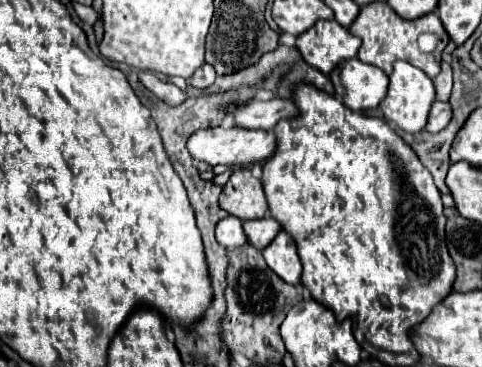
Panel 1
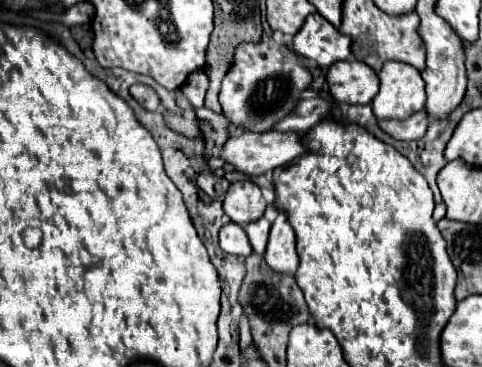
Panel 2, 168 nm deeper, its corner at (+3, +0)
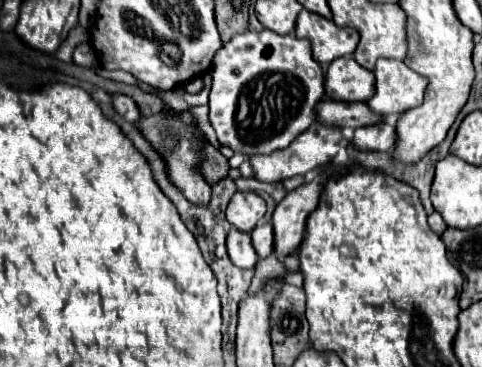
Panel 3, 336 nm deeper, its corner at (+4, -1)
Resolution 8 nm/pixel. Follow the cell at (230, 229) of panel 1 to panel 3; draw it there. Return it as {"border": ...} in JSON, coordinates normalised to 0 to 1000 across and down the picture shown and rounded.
{"border":[[[481,621],[473,638],[473,692],[477,708],[498,730],[527,730],[535,719],[535,692],[523,670],[519,638],[490,621]]]}

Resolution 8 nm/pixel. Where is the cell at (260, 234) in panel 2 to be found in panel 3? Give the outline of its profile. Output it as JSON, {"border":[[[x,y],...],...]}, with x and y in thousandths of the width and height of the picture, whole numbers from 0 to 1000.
{"border":[[[539,610],[523,627],[523,670],[539,703],[552,703],[568,687],[568,621],[564,610]]]}

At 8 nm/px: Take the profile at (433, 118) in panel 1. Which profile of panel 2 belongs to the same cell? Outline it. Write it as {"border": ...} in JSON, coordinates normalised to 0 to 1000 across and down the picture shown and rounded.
{"border":[[[869,302],[836,330],[786,330],[790,351],[803,357],[807,368],[815,368],[820,379],[836,379],[836,384],[857,384],[857,379],[873,379],[890,346],[890,319],[882,302]]]}

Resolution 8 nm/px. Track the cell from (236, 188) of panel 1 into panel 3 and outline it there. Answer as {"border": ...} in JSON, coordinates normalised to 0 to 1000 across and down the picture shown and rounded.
{"border":[[[490,523],[473,556],[469,594],[502,632],[523,632],[552,583],[552,550],[527,523]]]}

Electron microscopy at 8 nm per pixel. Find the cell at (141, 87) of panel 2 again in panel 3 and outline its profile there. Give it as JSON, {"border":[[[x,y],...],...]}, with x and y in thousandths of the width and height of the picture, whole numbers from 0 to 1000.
{"border":[[[237,256],[232,262],[232,283],[237,283],[237,300],[257,322],[257,327],[266,327],[266,332],[286,332],[286,322],[290,322],[290,305],[286,305],[286,289],[282,289],[282,278],[274,272],[274,267],[266,267],[266,262],[257,262],[257,256]]]}

